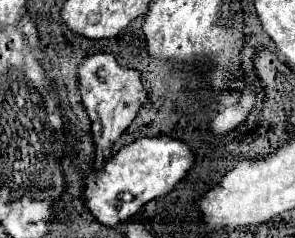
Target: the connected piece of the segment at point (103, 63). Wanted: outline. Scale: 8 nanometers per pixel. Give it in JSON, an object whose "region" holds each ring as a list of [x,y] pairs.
{"region":[[[92,54],[84,56],[78,70],[78,90],[82,104],[92,122],[92,134],[96,140],[96,160],[94,166],[100,166],[110,152],[110,142],[118,138],[128,124],[136,118],[142,104],[146,104],[146,88],[140,80],[138,70],[122,68],[112,54]]]}

